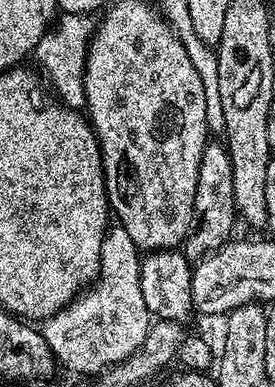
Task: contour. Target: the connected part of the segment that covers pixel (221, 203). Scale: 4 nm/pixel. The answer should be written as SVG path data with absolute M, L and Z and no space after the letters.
M210 141L204 147L202 161L198 165L198 189L194 193L196 210L192 230L182 244L184 255L189 261L199 261L212 255L233 238L232 230L238 224L234 201L234 169L230 165L228 148L223 142Z

